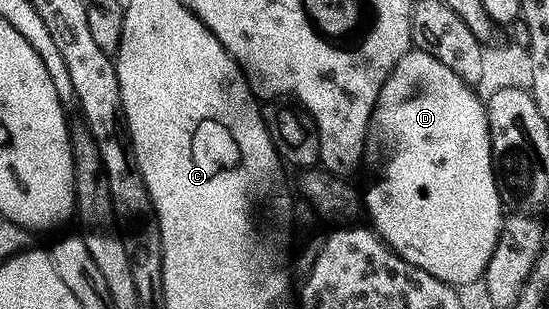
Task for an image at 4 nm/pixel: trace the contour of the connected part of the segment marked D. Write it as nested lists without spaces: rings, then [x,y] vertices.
[[[413,47],[408,50],[406,55],[402,55],[402,59],[398,59],[394,71],[390,71],[390,75],[376,100],[372,121],[368,124],[366,161],[367,164],[372,164],[372,178],[369,179],[368,186],[362,189],[362,205],[365,210],[368,208],[368,217],[372,220],[370,222],[371,228],[388,248],[402,259],[406,259],[406,263],[434,275],[434,279],[444,281],[453,287],[472,285],[475,281],[477,284],[483,278],[486,267],[490,263],[490,255],[494,255],[494,247],[502,224],[500,189],[496,185],[496,172],[492,170],[488,111],[482,97],[480,101],[476,92],[477,90],[473,86],[458,79],[458,75],[454,75],[454,71],[450,71],[450,67],[438,63],[438,59],[434,59],[434,55],[426,55],[426,51]]]

